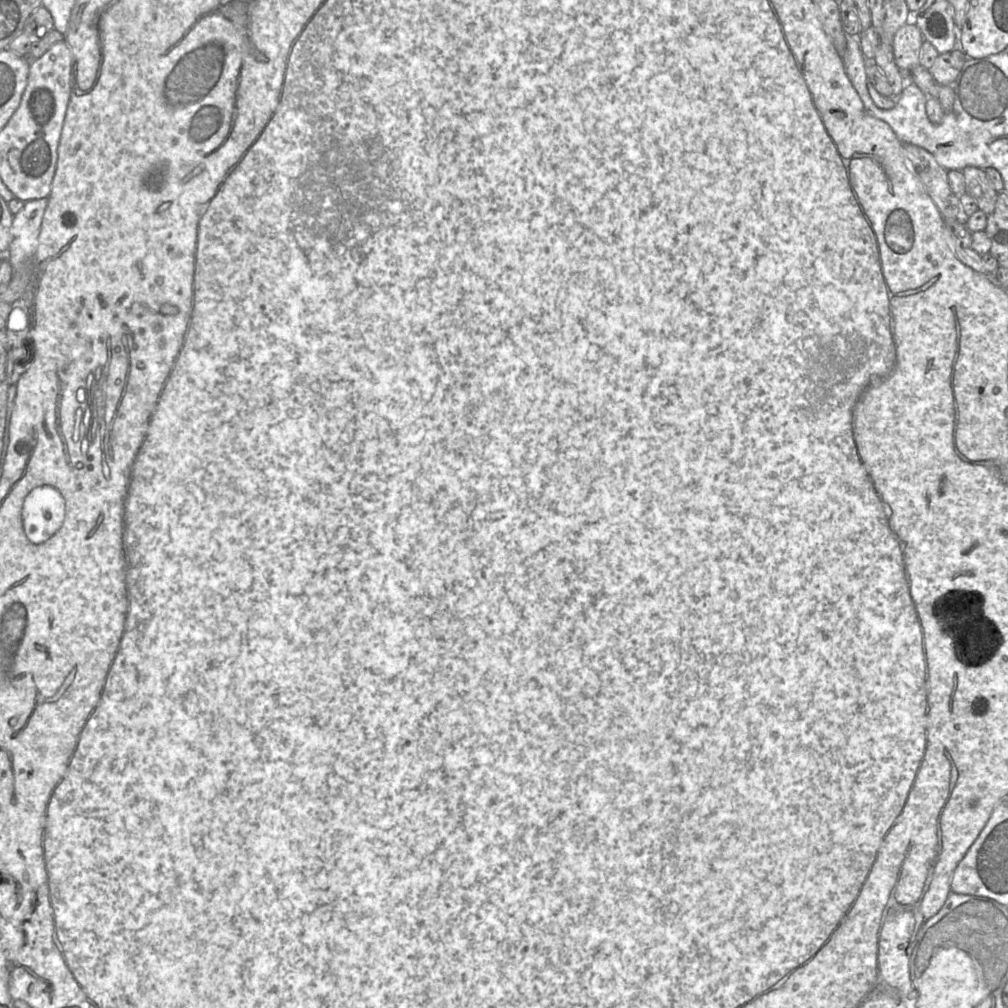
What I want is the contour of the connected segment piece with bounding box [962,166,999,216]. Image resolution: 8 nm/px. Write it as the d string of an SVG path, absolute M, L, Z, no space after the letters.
M966 167L962 170L965 179L966 194L972 197L978 204L980 211L986 216L995 208L998 192L990 185L984 170L976 167Z

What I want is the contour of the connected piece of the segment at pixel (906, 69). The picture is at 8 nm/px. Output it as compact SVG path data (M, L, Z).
M905 23L893 36L892 50L896 66L903 73L909 73L919 64L920 49L924 40L913 23Z

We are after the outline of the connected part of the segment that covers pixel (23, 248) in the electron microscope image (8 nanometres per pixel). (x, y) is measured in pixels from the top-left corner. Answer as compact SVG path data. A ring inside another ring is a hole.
M48 198L25 202L23 208L14 215L11 233L12 241L6 258L13 270L26 269L32 278L32 263L39 242L42 220L48 205Z

